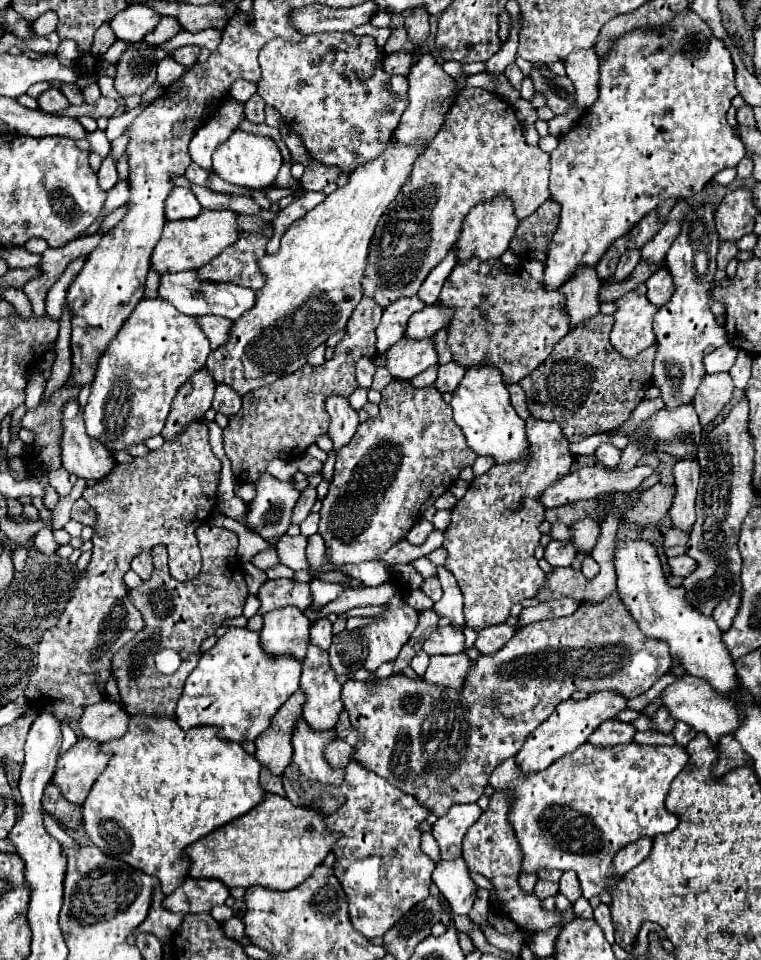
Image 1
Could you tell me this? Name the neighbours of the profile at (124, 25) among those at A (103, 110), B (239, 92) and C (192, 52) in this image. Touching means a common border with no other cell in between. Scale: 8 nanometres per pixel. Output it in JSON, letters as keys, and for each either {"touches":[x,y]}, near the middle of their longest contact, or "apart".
{"A":"apart","B":"apart","C":"apart"}

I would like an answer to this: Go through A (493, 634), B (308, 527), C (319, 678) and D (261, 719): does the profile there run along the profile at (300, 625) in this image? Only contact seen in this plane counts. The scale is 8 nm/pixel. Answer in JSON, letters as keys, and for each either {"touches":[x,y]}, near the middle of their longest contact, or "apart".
{"A":"apart","B":"apart","C":{"touches":[306,652]},"D":{"touches":[275,656]}}

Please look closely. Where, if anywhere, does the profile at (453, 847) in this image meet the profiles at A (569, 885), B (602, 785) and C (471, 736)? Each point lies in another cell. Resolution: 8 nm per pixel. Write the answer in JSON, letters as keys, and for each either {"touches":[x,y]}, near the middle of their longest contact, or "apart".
{"A":"apart","B":"apart","C":{"touches":[457,804]}}

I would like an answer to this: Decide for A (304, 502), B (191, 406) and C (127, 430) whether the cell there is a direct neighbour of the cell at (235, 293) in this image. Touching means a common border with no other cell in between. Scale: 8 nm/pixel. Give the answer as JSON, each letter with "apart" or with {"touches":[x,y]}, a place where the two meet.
{"A":"apart","B":"apart","C":{"touches":[175,308]}}

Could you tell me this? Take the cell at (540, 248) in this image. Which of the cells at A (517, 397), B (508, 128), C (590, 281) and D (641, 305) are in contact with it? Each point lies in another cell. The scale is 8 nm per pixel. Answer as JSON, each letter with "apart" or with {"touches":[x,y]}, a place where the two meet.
{"A":"apart","B":{"touches":[535,210]},"C":"apart","D":"apart"}

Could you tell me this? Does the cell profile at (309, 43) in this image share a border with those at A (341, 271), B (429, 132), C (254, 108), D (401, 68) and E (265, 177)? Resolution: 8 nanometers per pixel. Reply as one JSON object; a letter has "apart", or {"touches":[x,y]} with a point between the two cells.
{"A":{"touches":[371,160]},"B":{"touches":[403,110]},"C":{"touches":[262,97]},"D":{"touches":[391,73]},"E":"apart"}

